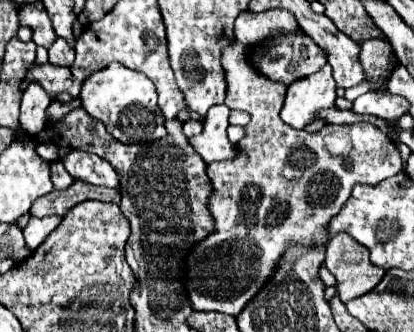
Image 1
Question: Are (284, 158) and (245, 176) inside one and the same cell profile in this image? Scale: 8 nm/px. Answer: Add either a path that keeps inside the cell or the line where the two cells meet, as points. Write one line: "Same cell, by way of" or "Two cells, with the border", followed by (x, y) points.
Same cell, by way of (261, 168)

